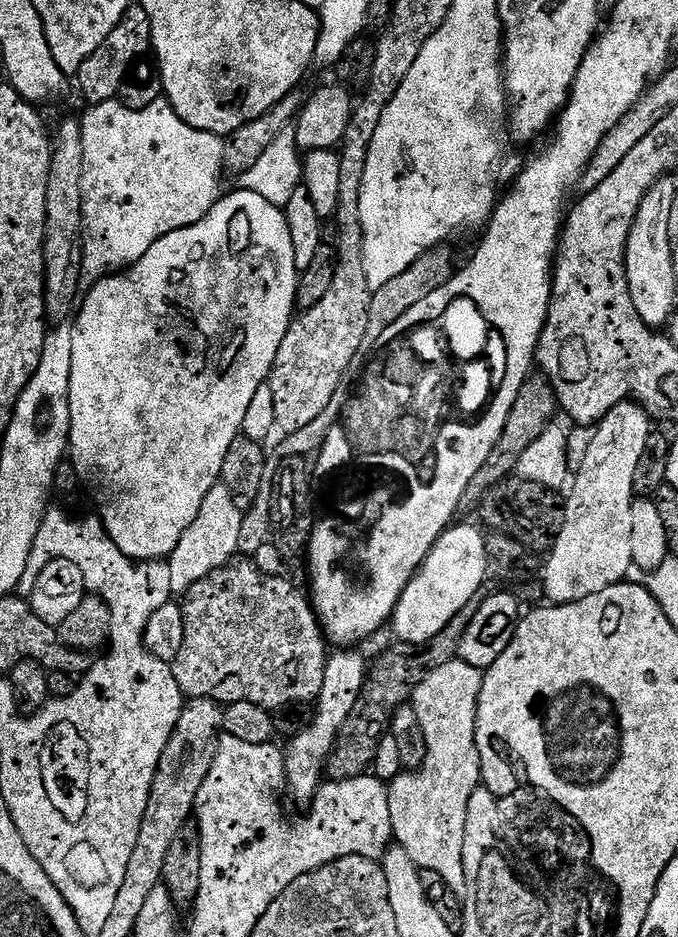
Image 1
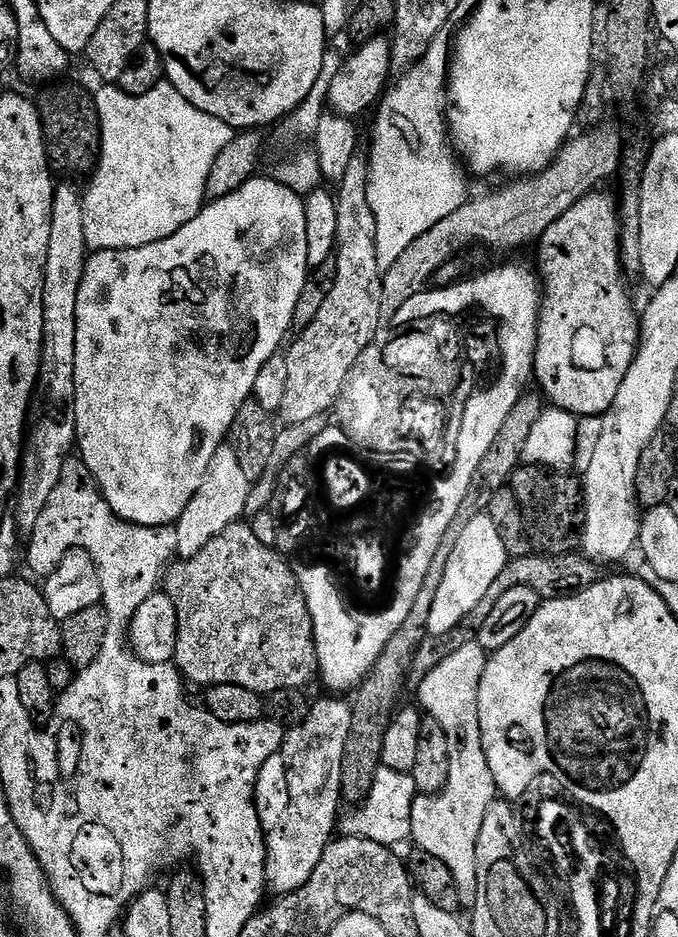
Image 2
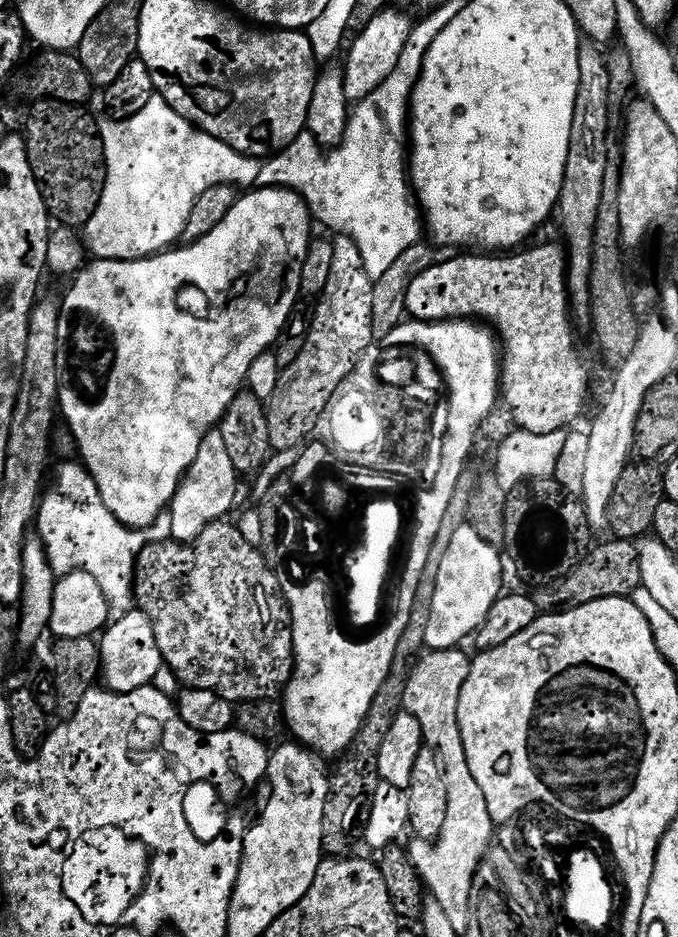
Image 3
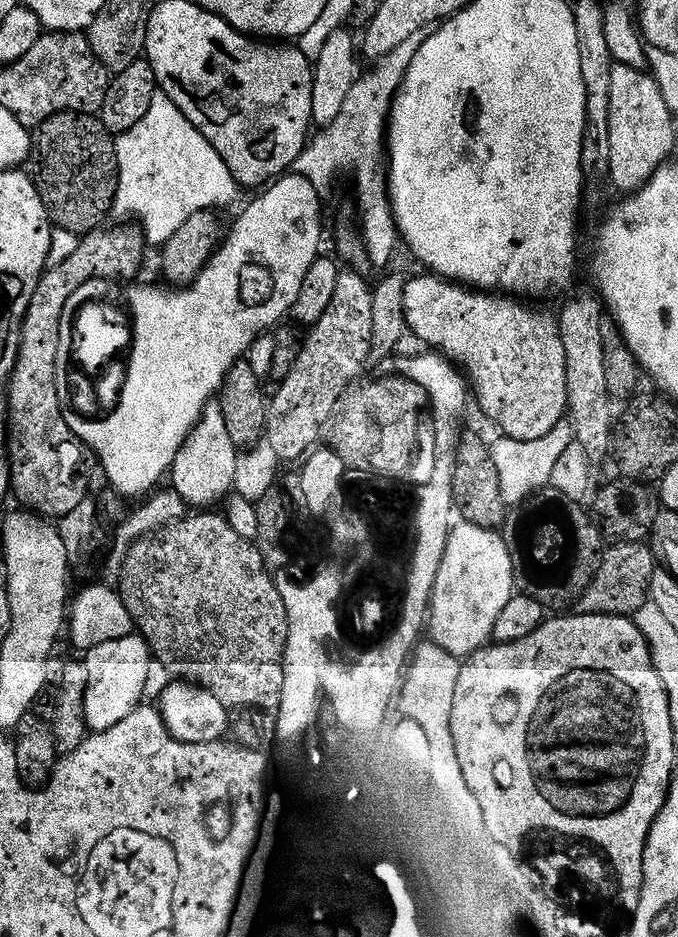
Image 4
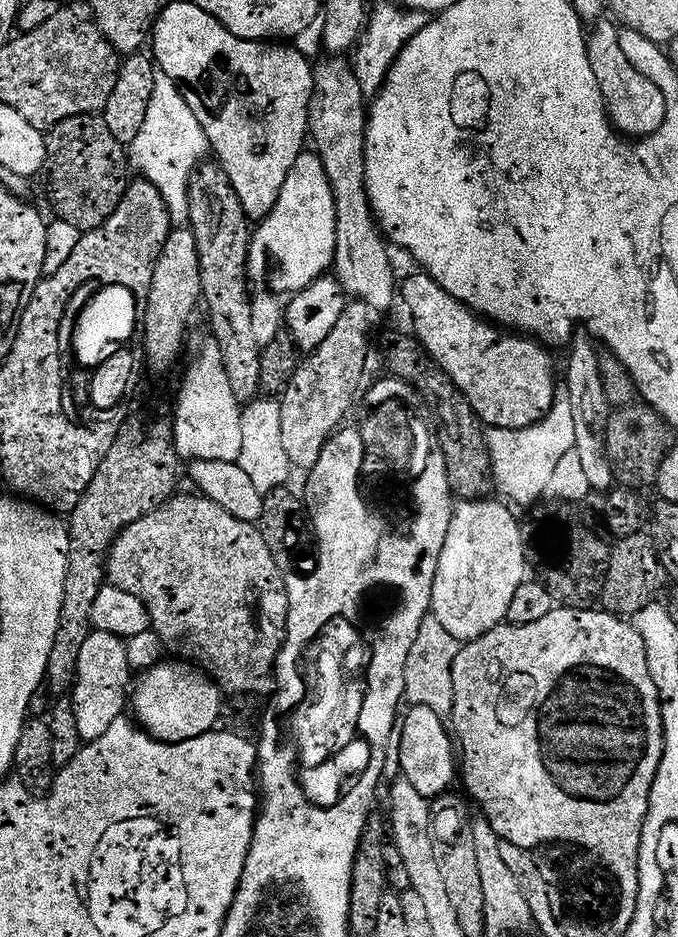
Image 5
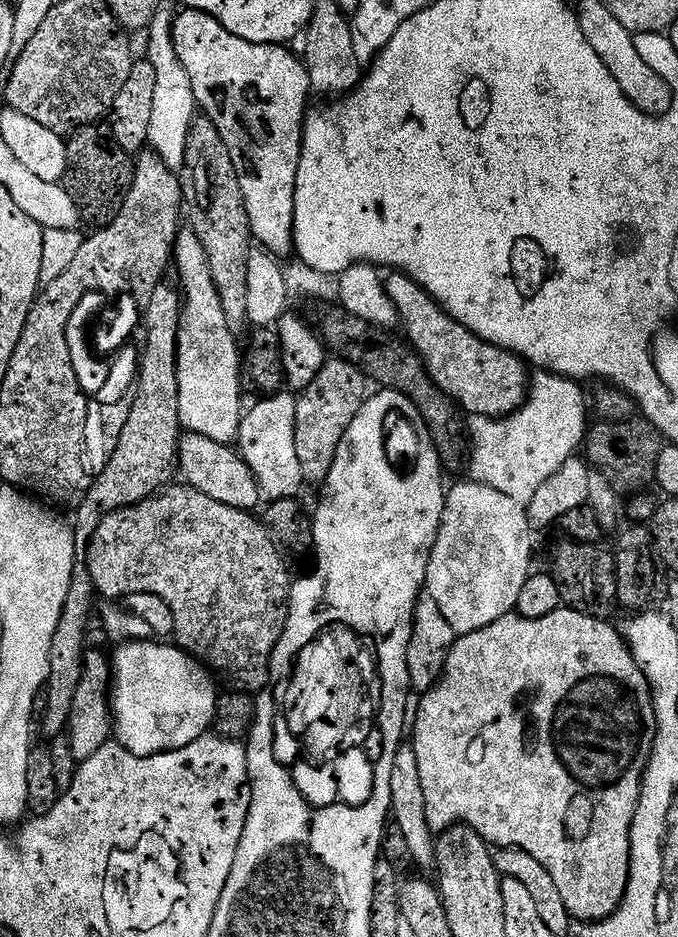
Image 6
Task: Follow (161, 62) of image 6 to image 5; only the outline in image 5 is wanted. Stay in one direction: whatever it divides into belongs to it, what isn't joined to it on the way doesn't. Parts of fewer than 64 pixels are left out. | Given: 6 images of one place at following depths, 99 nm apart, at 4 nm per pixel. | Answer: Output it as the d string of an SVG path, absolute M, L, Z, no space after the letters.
M157 71L150 110L146 110L146 122L142 122L142 134L138 134L130 145L130 164L160 191L173 221L187 221L188 184L209 152L208 139L198 118L194 118L194 110L186 106L184 95L174 82L170 82L167 74Z

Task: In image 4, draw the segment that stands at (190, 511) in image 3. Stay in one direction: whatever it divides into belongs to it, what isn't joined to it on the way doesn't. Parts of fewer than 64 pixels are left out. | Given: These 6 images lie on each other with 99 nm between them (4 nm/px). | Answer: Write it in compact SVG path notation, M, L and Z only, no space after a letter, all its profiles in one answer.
M208 403L174 458L170 469L171 487L181 494L188 506L212 506L235 485L237 457L238 449L230 438L230 430L226 430L226 418L222 416L219 403Z

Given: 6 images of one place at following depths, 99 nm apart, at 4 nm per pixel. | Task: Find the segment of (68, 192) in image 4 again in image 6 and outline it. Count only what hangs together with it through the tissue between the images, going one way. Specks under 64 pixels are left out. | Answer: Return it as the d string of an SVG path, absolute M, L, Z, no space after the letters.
M97 122L77 128L66 140L68 146L67 183L82 213L92 226L109 224L124 205L124 195L132 185L133 157L112 137L107 123Z

